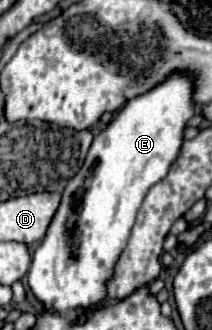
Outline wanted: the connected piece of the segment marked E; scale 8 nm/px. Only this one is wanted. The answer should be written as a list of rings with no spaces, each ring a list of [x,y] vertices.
[[[176,72],[144,96],[128,100],[124,108],[116,112],[114,120],[94,138],[82,170],[78,170],[78,174],[66,184],[60,206],[48,226],[44,240],[36,248],[32,266],[28,270],[28,286],[48,312],[78,312],[106,300],[106,282],[110,280],[110,274],[114,274],[114,266],[128,242],[136,212],[150,186],[154,186],[168,174],[172,162],[180,152],[186,122],[192,116],[192,78],[188,74]]]

